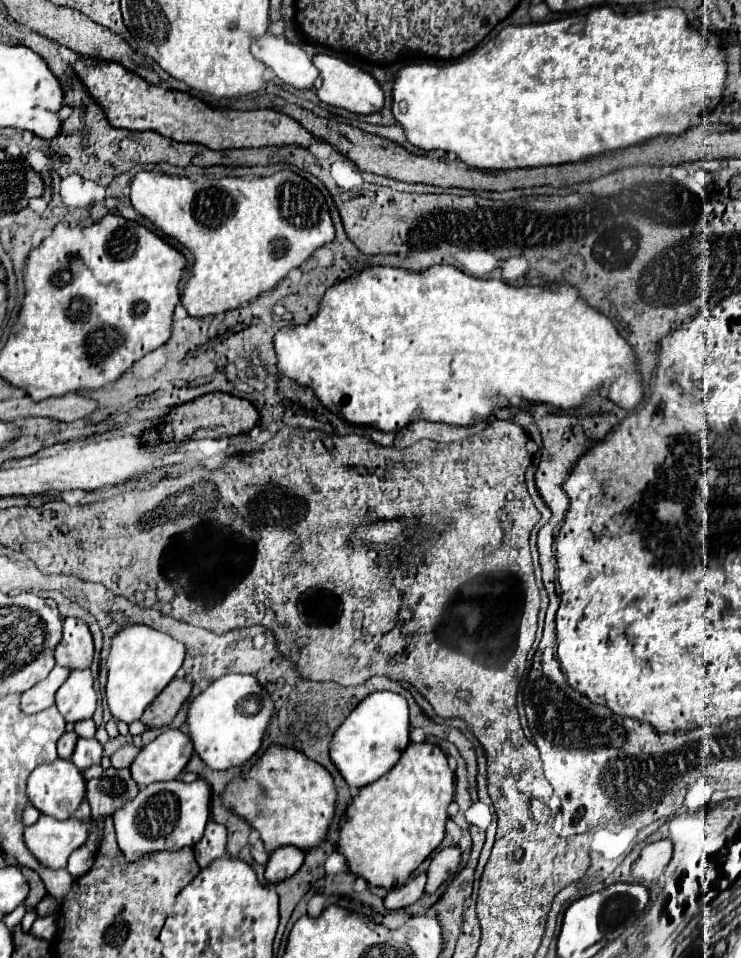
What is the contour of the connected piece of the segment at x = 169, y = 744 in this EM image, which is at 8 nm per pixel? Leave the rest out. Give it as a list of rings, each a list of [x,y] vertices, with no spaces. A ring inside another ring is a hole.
[[[165,730],[163,734],[159,734],[153,742],[149,742],[147,746],[141,748],[137,760],[131,764],[131,774],[133,780],[139,786],[149,786],[153,782],[165,782],[165,780],[173,780],[181,774],[181,770],[187,766],[189,758],[193,754],[193,742],[187,734],[183,734],[181,730]]]

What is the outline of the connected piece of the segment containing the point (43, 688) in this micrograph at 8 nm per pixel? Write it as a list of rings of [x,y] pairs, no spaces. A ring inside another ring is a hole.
[[[55,666],[45,680],[41,680],[31,690],[21,694],[21,710],[27,714],[37,714],[45,708],[51,708],[55,704],[57,688],[67,680],[69,672],[71,672],[69,668]]]

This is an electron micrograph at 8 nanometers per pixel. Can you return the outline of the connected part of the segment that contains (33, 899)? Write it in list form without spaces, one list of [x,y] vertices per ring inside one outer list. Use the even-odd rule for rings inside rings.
[[[21,868],[21,872],[23,872],[23,876],[27,878],[27,882],[29,882],[29,886],[31,886],[31,892],[29,892],[29,896],[27,896],[27,900],[25,900],[25,904],[29,906],[29,908],[35,908],[45,896],[47,896],[47,890],[45,890],[45,884],[41,882],[41,878],[39,878],[39,874],[37,872],[33,872],[31,868]]]

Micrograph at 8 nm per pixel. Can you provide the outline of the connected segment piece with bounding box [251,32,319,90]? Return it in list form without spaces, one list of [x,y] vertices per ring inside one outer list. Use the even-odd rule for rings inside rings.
[[[267,32],[263,38],[253,42],[253,56],[269,66],[285,84],[297,90],[311,90],[317,80],[317,68],[311,56],[297,44],[287,42],[283,36],[273,36]]]

